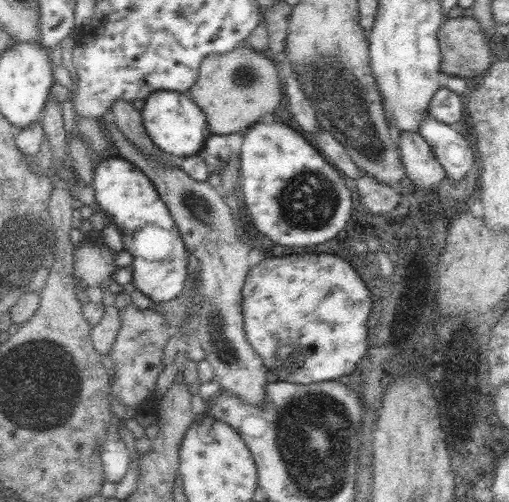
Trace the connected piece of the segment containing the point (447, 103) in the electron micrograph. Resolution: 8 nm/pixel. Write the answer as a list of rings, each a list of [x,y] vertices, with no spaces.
[[[442,84],[430,101],[429,114],[444,124],[458,122],[466,116],[463,96]]]

